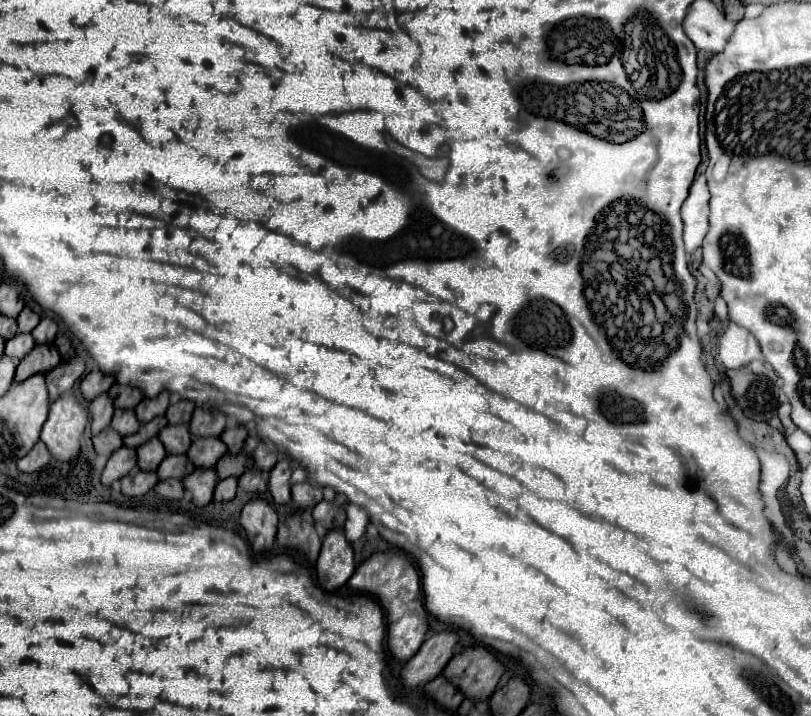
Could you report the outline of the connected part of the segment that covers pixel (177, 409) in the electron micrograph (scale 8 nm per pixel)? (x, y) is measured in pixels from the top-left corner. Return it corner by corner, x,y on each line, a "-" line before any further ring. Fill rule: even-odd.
178,400
178,402
170,404
168,410
166,410
168,424
188,424
194,406
196,406
196,404
190,402
190,400

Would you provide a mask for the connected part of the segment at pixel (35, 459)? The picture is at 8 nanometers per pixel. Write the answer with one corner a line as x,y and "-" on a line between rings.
36,442
36,446
24,458
18,460
18,470
22,470
22,472
36,472
36,470
44,468
48,462
50,462
48,448
44,446
44,442

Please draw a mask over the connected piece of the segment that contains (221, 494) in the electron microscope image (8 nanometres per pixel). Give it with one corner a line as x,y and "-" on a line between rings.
224,478
218,482
216,490
214,490
214,500
232,500
234,494
236,494
236,484
238,484
238,478

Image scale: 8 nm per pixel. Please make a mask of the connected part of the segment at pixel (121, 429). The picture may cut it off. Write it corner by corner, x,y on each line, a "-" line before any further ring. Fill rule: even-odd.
116,408
116,414
114,414
114,418
112,418
112,428
114,428
120,436
134,434
134,432
140,428
140,420
136,418
134,410

